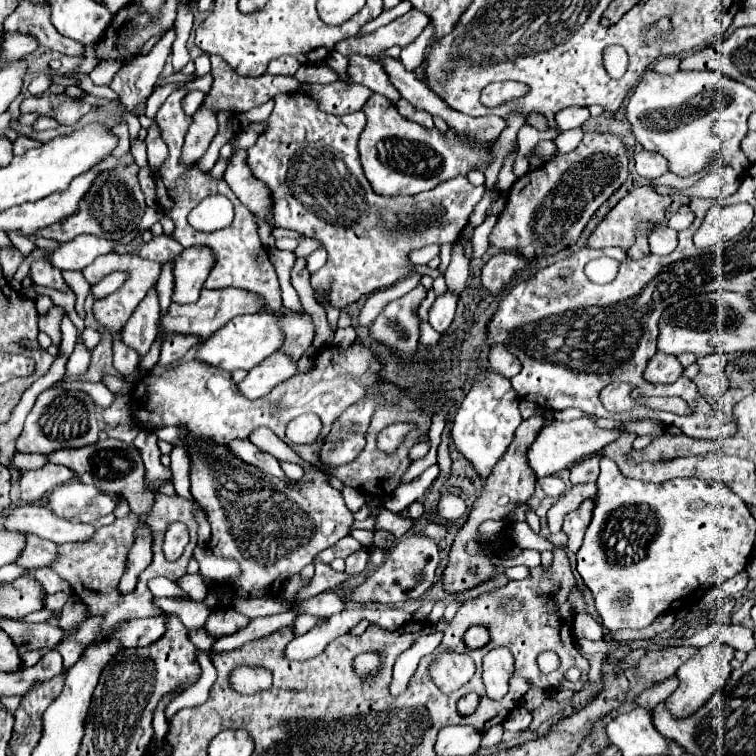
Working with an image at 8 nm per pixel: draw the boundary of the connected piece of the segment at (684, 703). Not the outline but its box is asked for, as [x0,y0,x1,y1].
[663,642,735,718]

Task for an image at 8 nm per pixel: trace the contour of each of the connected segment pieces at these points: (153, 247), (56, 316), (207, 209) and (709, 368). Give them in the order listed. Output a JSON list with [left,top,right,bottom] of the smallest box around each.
[[139,236,183,264],[39,306,65,346],[187,194,233,232],[697,354,727,374]]

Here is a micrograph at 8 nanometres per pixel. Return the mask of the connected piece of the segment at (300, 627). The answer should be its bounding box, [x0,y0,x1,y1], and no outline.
[293,614,325,637]

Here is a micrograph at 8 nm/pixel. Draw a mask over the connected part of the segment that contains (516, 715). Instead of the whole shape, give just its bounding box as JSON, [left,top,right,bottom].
[503,706,531,734]

